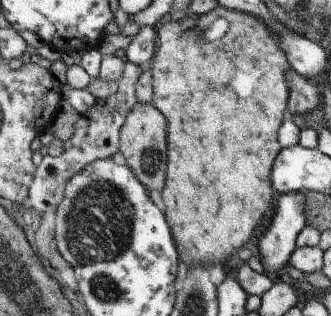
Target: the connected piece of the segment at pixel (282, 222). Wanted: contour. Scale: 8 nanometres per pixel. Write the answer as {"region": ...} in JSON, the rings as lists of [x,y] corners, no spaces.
{"region":[[[304,193],[280,194],[277,201],[274,201],[273,216],[258,239],[259,261],[265,275],[283,268],[296,247],[296,235],[306,224]]]}

